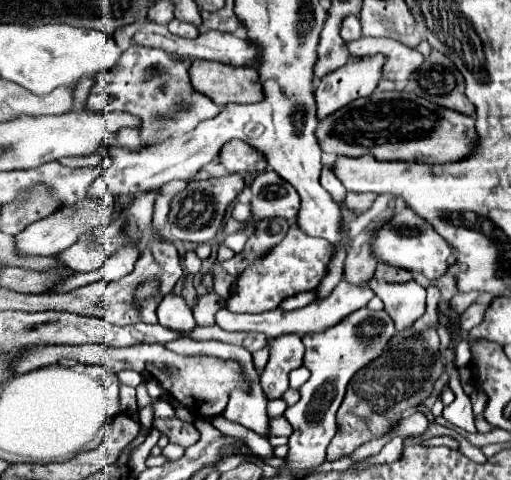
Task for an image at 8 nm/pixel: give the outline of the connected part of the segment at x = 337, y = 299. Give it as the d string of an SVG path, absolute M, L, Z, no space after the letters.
M345 279L339 281L339 285L323 299L317 299L313 303L309 303L307 307L303 309L295 309L295 311L283 311L281 307L279 309L271 309L267 313L259 313L259 315L241 315L241 313L229 313L225 307L221 307L215 315L215 321L221 329L225 331L259 331L267 337L279 337L279 335L285 335L285 333L297 333L297 335L307 335L307 333L321 333L321 331L327 331L329 327L335 327L341 319L345 319L347 315L351 315L353 311L365 307L371 297L375 297L375 293L365 287L365 285L353 285Z

